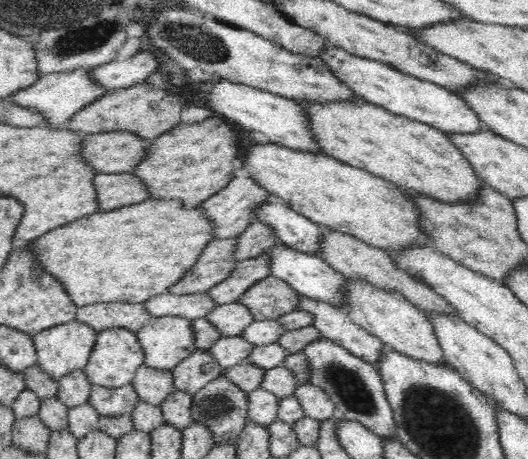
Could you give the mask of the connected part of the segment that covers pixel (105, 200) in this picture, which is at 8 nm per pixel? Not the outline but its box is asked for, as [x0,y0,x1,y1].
[94,173,150,212]

